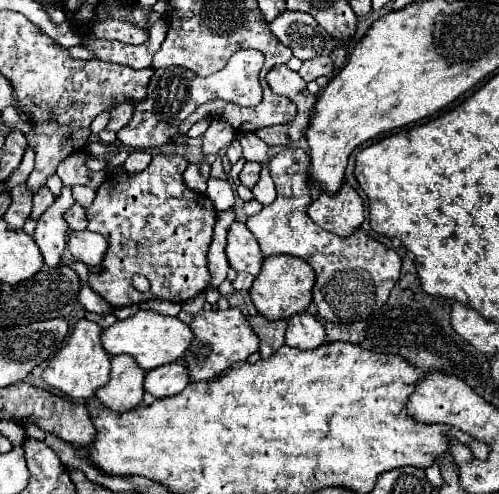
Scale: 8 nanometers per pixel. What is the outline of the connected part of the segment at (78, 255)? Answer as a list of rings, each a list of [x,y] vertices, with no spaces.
[[[90,230],[68,234],[68,248],[72,252],[72,258],[82,260],[88,266],[102,264],[102,258],[106,256],[106,246],[108,246],[106,238]]]

